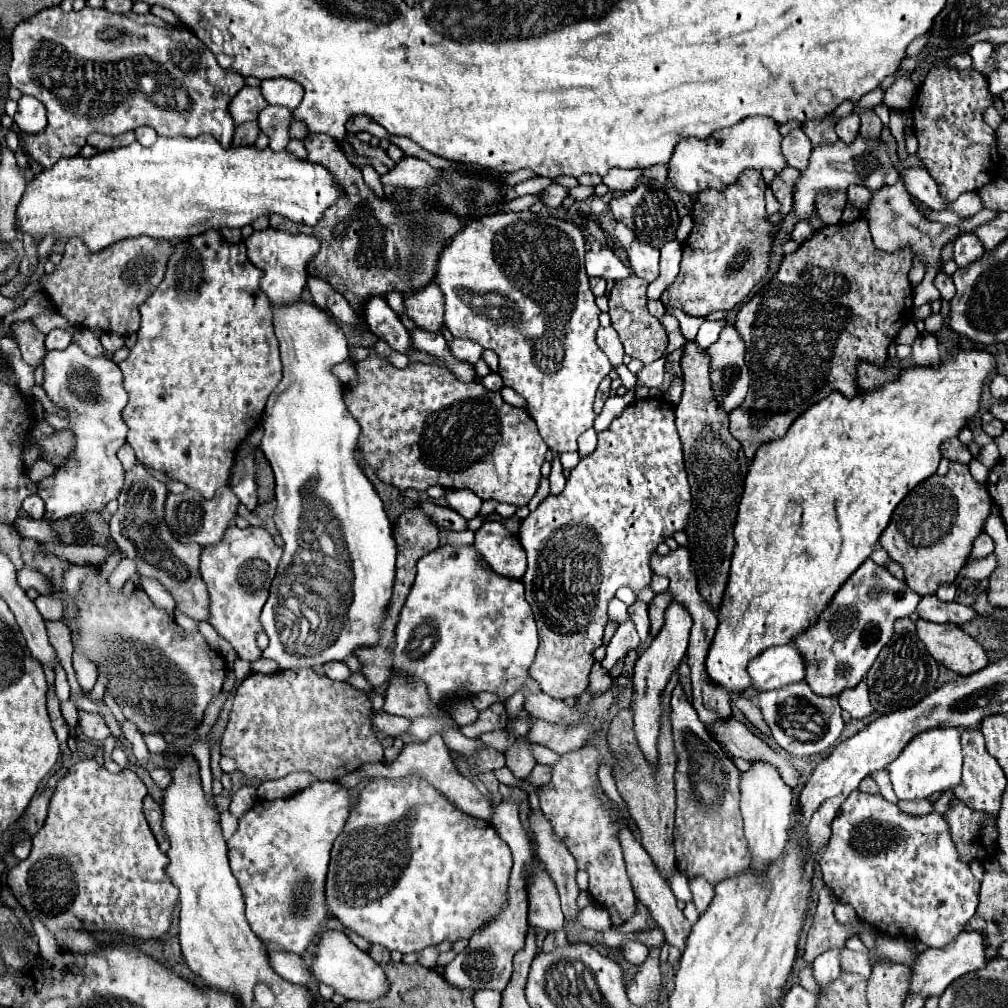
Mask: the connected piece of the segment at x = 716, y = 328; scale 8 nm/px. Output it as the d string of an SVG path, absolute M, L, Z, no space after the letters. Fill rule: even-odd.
M718 320L718 322L704 322L698 330L696 342L700 344L700 348L708 348L712 342L718 340L722 328L726 326L726 320Z

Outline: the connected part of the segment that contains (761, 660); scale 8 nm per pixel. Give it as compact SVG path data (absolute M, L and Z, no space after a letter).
M794 644L772 646L748 664L752 686L760 692L804 680L804 656Z

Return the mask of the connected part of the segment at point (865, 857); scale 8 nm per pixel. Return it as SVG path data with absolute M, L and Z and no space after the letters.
M850 794L840 808L840 816L832 822L830 842L820 856L820 870L824 882L838 900L850 904L856 914L884 934L918 938L926 946L942 948L950 944L976 914L980 884L970 868L960 860L956 844L950 838L950 828L944 814L930 812L924 816L910 816L896 804L880 796Z

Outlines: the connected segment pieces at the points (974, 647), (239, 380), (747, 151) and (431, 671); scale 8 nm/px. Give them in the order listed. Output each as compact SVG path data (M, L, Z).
M920 618L916 622L916 634L938 664L962 676L988 666L986 650L956 624L934 624Z
M206 230L204 234L198 234L198 236L186 238L182 242L176 242L174 252L168 260L168 270L166 270L166 276L164 276L162 284L140 306L142 324L140 324L140 330L138 330L138 342L130 350L130 356L124 362L118 364L122 374L124 374L124 388L130 396L128 406L124 408L122 416L124 416L124 422L128 426L128 444L134 448L136 458L146 466L150 466L158 472L164 472L166 476L170 476L174 480L184 482L188 488L198 490L200 494L204 494L204 498L212 498L214 492L220 486L228 484L236 448L244 442L244 438L254 428L254 424L260 422L266 400L268 400L270 392L274 390L276 382L280 382L282 364L280 364L280 356L278 356L278 342L276 342L274 328L272 328L272 304L270 304L268 296L258 286L260 278L262 278L262 270L258 270L248 260L244 242L240 242L240 244L226 242L218 230Z
M748 116L736 126L730 126L728 130L720 130L720 134L712 134L712 138L698 140L698 138L684 138L670 162L668 162L668 178L674 182L674 186L680 192L696 194L704 188L716 188L722 190L728 184L734 184L742 170L746 168L772 168L780 172L786 168L786 160L780 150L782 136L778 132L778 126L768 118L756 118Z
M446 544L418 560L418 574L400 610L394 646L390 650L392 674L422 680L434 708L440 708L446 696L496 692L510 698L524 686L536 648L536 622L532 608L524 598L524 586L520 580L510 580L488 570L488 564L482 562L472 546Z

